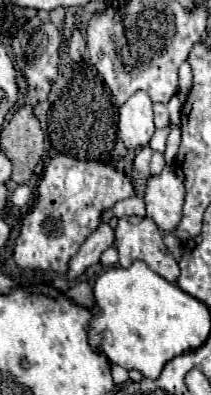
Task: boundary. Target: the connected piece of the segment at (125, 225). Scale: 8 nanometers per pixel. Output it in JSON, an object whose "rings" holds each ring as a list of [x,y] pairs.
{"rings":[[[119,218],[119,224],[115,228],[115,248],[119,252],[119,264],[123,268],[129,268],[133,260],[143,260],[153,272],[157,272],[165,280],[177,282],[177,278],[179,278],[177,260],[165,248],[165,244],[163,244],[163,232],[157,228],[157,224],[153,224],[153,220],[149,220],[149,218],[139,218],[139,220]]]}

